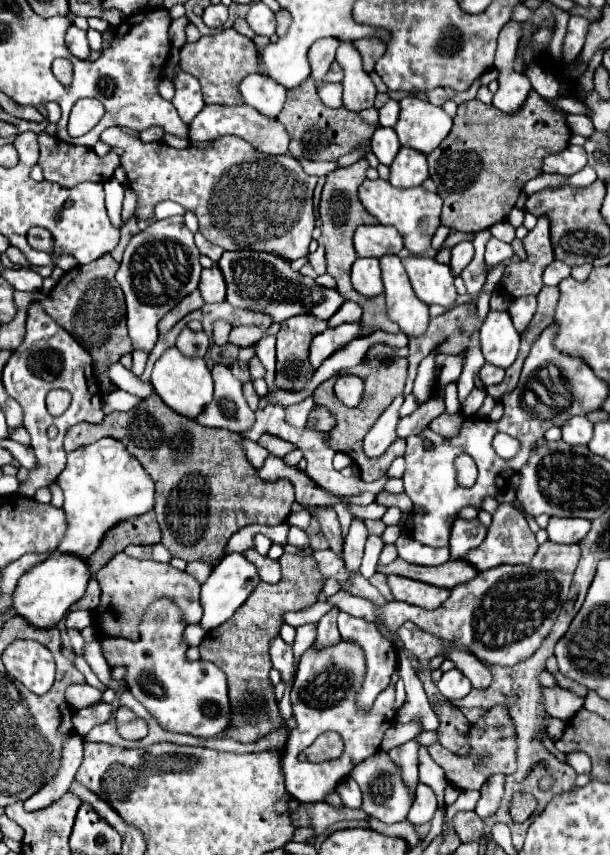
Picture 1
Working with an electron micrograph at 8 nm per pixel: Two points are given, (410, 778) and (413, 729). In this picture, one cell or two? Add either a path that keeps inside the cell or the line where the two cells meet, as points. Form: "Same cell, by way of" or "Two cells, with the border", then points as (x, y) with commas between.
Two cells, with the border (388, 753), (389, 750), (392, 750), (397, 746), (401, 746), (401, 744), (406, 744), (407, 742), (409, 742), (409, 740), (415, 739)

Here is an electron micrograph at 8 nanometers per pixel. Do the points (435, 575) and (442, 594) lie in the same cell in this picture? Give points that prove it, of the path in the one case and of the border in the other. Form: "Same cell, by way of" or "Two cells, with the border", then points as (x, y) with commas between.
Two cells, with the border (388, 577), (390, 575), (403, 576), (403, 578), (412, 578), (419, 582), (425, 582), (425, 584), (450, 589)

